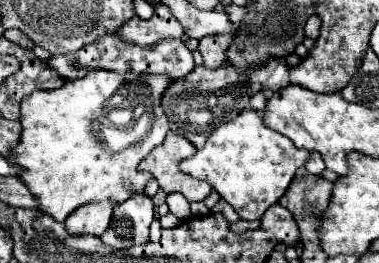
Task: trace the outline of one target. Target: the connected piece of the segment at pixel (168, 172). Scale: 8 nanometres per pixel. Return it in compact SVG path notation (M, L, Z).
M168 132L166 140L160 146L156 146L140 162L140 170L150 172L166 194L180 192L186 196L188 202L204 200L212 192L208 182L190 178L188 174L182 174L182 170L180 170L180 162L184 158L192 156L194 152L196 152L196 146L188 138Z

